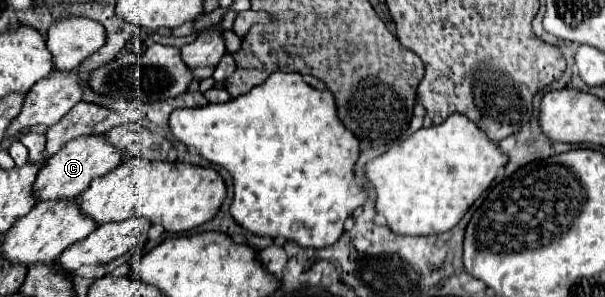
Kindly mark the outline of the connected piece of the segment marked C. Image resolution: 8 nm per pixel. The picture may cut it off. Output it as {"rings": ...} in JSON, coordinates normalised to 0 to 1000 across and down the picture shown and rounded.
{"rings":[[[134,455],[111,475],[98,515],[84,522],[58,609],[61,677],[94,677],[131,663],[157,596],[167,596],[200,549],[200,508],[187,495],[174,455]]]}

